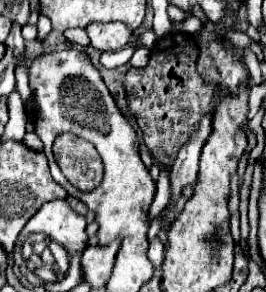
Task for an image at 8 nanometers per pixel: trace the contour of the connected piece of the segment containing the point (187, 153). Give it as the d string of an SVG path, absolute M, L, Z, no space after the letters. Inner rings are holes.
M212 106L208 116L202 120L198 132L190 136L190 140L182 146L182 150L176 156L174 166L170 168L170 204L182 198L182 190L186 186L194 186L198 180L198 162L200 162L200 152L204 142L208 140L210 134L210 118L212 118Z

